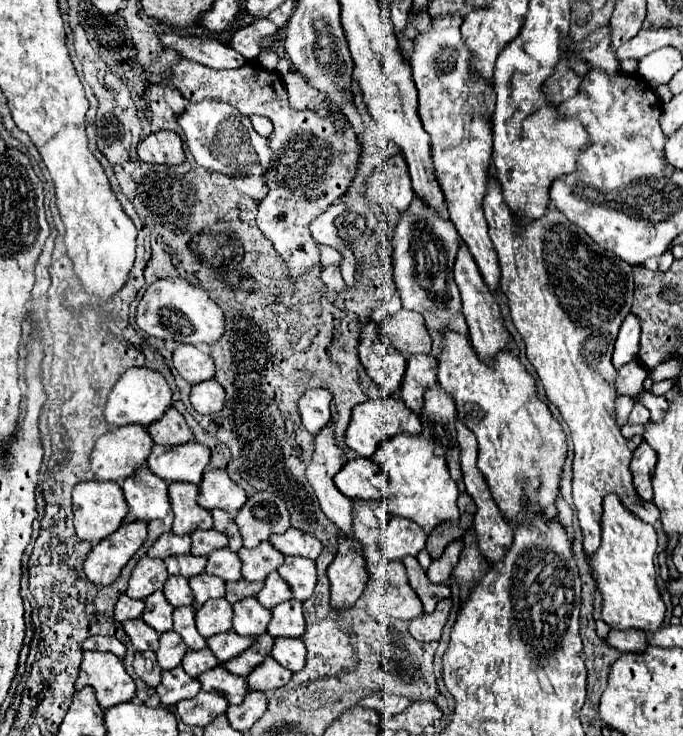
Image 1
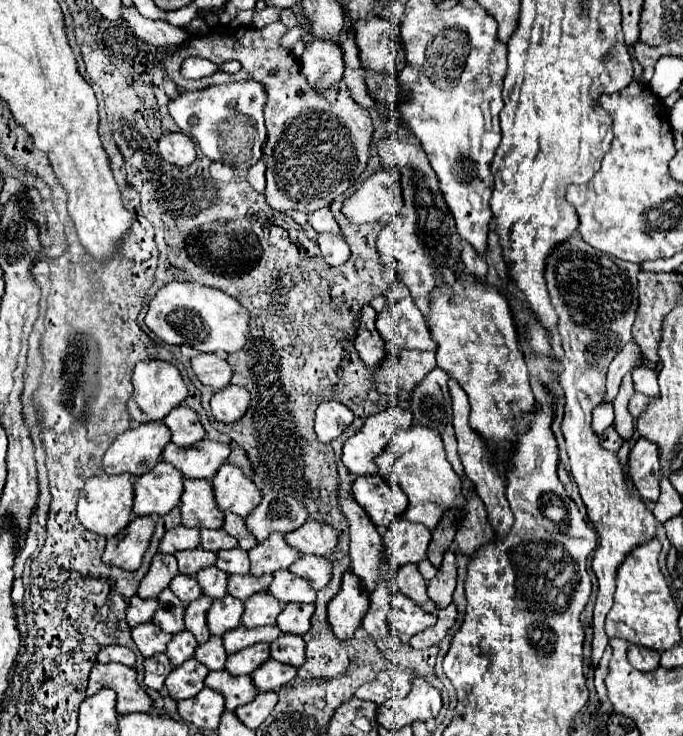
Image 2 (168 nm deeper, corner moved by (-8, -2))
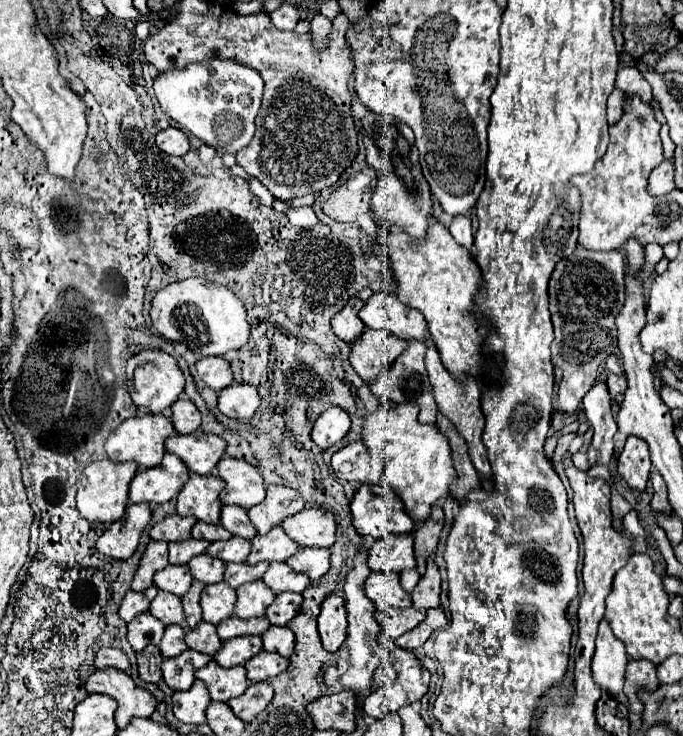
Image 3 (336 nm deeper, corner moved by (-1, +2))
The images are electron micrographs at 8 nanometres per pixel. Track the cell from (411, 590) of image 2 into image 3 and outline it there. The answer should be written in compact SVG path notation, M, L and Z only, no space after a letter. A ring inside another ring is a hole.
M371 572L363 584L363 590L365 590L367 598L375 604L377 610L411 606L411 596L401 588L397 574Z

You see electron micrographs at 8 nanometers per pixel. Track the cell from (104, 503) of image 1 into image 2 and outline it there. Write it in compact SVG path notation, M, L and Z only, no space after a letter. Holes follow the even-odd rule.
M100 474L100 476L88 478L84 488L80 490L80 500L78 500L78 520L80 520L80 524L84 528L88 528L90 532L100 534L104 538L112 538L120 530L124 530L124 526L128 526L128 522L132 518L134 492L132 492L130 478L132 478L130 474L120 474L120 476Z

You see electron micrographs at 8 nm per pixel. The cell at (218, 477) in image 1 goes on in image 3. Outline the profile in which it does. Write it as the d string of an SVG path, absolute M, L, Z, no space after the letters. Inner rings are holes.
M225 456L217 464L217 470L219 478L225 482L225 490L221 492L223 504L237 504L249 510L265 498L263 476L253 464Z

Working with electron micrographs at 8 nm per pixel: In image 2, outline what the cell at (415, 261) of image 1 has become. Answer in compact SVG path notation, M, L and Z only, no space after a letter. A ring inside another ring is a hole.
M390 136L378 144L382 168L392 164L402 174L404 208L388 220L382 228L376 248L384 266L394 266L402 282L408 286L414 300L432 300L432 290L456 282L456 268L460 264L460 236L456 234L452 212L448 210L438 186L438 178L424 154L424 150L408 138Z

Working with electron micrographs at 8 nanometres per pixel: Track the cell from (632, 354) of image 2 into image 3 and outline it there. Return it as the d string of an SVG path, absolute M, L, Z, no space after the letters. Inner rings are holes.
M603 380L585 394L583 408L587 420L593 426L593 440L591 448L587 450L589 468L595 464L607 466L613 456L613 434L617 432L617 424L611 414L611 396Z

